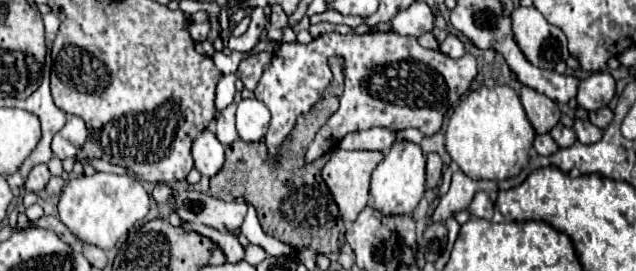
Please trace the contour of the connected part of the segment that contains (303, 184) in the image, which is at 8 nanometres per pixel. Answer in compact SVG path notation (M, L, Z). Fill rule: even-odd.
M337 56L329 58L329 68L333 72L333 84L327 88L321 104L317 104L311 112L297 118L293 132L281 144L281 150L275 158L269 156L265 142L243 142L235 140L231 146L225 148L225 164L223 168L211 178L209 194L219 200L233 200L243 196L249 204L257 208L257 218L265 234L289 244L291 248L311 248L313 252L321 254L337 254L341 248L341 232L343 220L339 208L321 178L321 168L333 156L335 150L329 154L305 162L305 146L311 144L313 136L319 128L329 120L329 116L339 108L339 94L343 92L343 60ZM291 148L295 148L291 156Z

